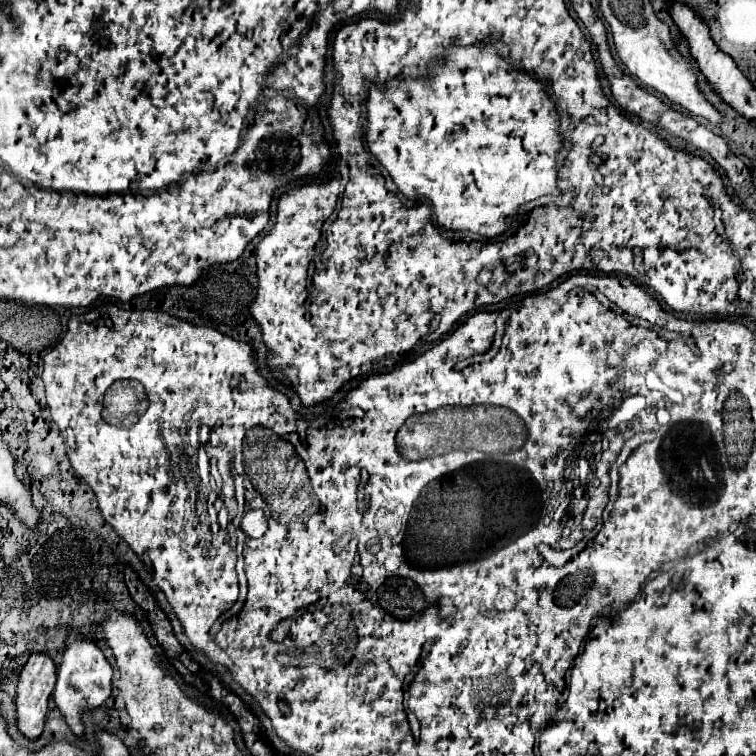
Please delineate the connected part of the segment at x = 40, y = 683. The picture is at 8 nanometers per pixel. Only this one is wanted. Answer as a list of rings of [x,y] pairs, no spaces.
[[[33,654],[23,666],[17,684],[17,728],[29,738],[37,740],[43,734],[49,696],[53,692],[57,670],[47,654]]]

